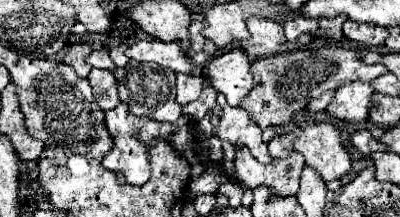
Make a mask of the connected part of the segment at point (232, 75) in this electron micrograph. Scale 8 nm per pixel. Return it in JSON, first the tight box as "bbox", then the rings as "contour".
{"bbox":[207,48,253,106],"contour":[[[233,48],[213,58],[207,68],[207,78],[211,86],[221,92],[231,106],[237,106],[241,98],[249,94],[249,88],[253,88],[249,66],[251,62],[245,52]]]}

